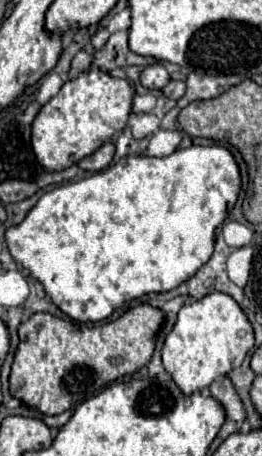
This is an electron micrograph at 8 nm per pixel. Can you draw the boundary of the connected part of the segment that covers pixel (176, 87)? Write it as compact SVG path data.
M170 80L170 84L166 84L166 88L162 88L162 94L172 98L172 100L178 100L184 96L184 90L186 90L186 84L180 82L180 80Z

